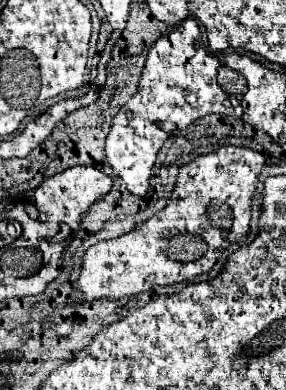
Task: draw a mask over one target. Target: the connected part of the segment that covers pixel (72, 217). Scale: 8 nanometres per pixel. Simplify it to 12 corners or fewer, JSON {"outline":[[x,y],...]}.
{"outline":[[72,167],[28,193],[50,225],[78,231],[112,189],[96,167]]}

